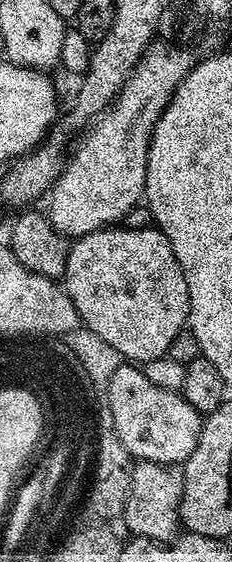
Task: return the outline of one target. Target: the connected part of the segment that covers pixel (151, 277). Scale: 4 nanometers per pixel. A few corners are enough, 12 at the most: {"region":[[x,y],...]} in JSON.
{"region":[[156,228],[70,245],[77,316],[122,359],[168,355],[187,280]]}

